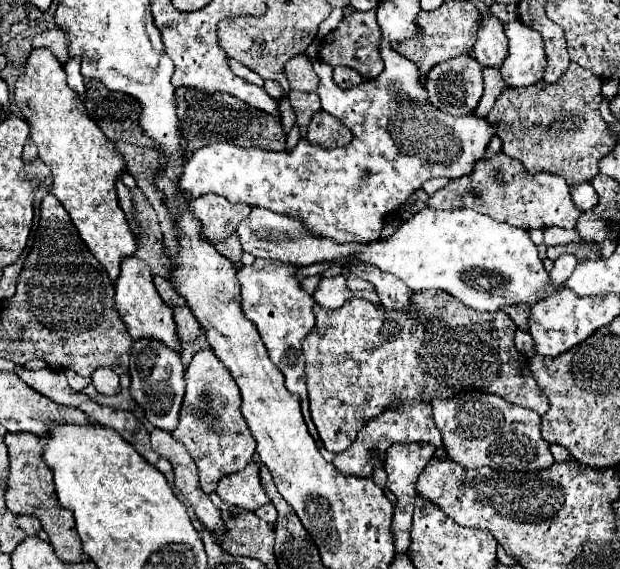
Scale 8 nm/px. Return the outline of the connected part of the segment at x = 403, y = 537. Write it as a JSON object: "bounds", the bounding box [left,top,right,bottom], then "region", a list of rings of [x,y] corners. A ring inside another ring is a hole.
{"bounds":[385,443,435,553],"region":[[[411,443],[411,445],[391,445],[391,449],[385,455],[385,471],[389,475],[387,489],[391,489],[395,493],[395,497],[397,497],[395,517],[393,517],[393,533],[395,533],[395,551],[397,553],[407,553],[407,549],[411,545],[409,533],[411,533],[415,495],[417,495],[415,481],[421,475],[421,471],[425,469],[425,465],[431,459],[433,451],[435,449],[431,449],[431,445]]]}

